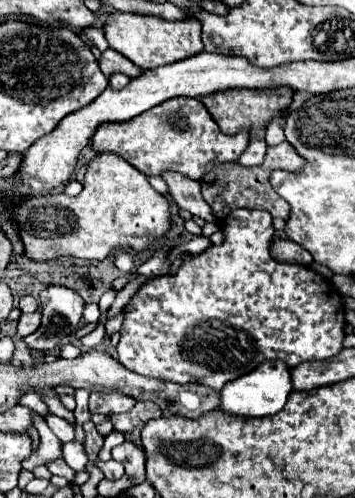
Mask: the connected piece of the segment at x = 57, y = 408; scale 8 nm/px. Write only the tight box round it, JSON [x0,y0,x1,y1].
[42,397,76,423]

